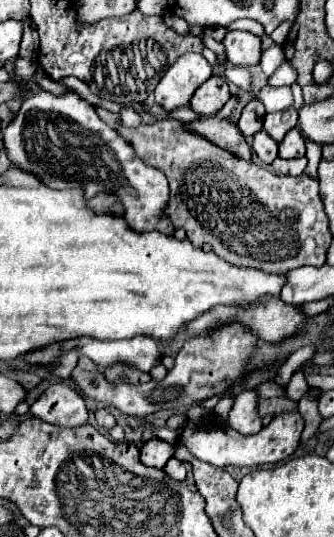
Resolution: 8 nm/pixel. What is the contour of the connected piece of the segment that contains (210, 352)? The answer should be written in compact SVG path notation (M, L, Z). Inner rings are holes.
M231 324L227 328L223 328L221 332L215 332L215 336L199 336L199 338L187 338L181 352L175 358L175 366L173 370L169 370L169 374L155 382L149 380L145 384L131 384L131 382L119 382L119 384L111 384L105 380L103 372L97 368L97 364L93 360L89 360L87 356L81 356L71 380L81 388L83 396L97 400L105 406L113 406L119 412L123 412L125 416L149 416L153 412L159 412L163 408L181 408L181 406L191 406L191 404L199 404L205 398L223 394L225 390L229 390L235 382L243 380L243 370L247 364L247 358L253 352L253 344L257 342L257 338L247 332L245 326L239 324Z

